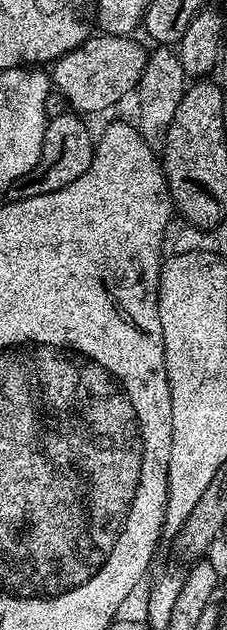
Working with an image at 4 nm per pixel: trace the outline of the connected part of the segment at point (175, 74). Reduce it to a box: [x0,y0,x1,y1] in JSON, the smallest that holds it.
[125,44,188,152]

